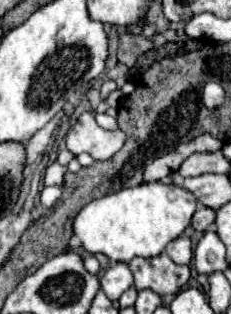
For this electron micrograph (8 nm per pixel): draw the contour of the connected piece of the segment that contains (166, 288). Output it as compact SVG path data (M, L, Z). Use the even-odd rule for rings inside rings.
M166 253L148 259L134 257L128 265L134 275L134 287L138 291L152 289L158 295L178 293L190 277L188 265L176 265Z

